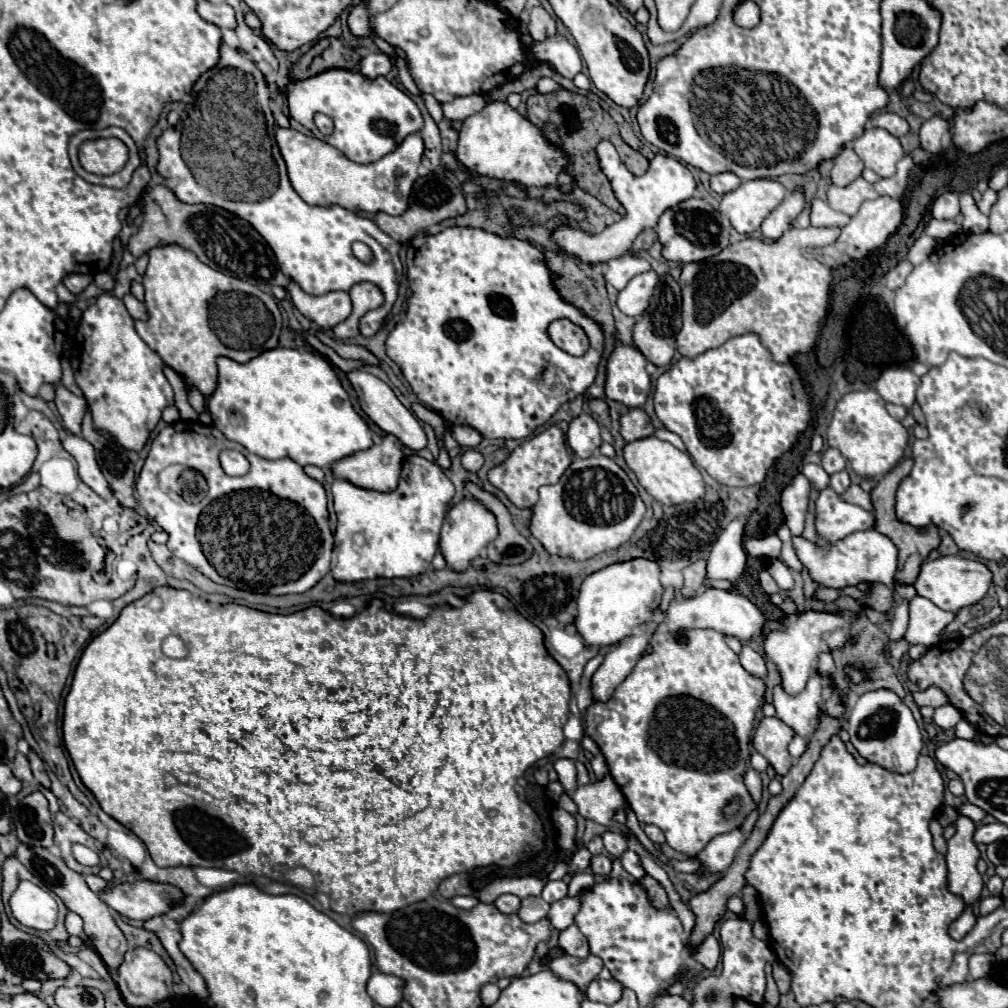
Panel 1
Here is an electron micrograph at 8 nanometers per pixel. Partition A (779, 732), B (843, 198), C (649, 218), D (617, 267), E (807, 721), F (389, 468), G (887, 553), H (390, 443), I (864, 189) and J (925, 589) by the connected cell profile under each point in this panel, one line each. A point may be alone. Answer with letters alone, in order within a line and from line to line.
A
B I
C
D
E
F H
G
J

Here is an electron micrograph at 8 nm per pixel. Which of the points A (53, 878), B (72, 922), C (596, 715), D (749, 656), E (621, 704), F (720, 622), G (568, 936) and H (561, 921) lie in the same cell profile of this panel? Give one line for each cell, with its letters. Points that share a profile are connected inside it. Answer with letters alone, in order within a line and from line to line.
A
B
C E
D
F
G
H

